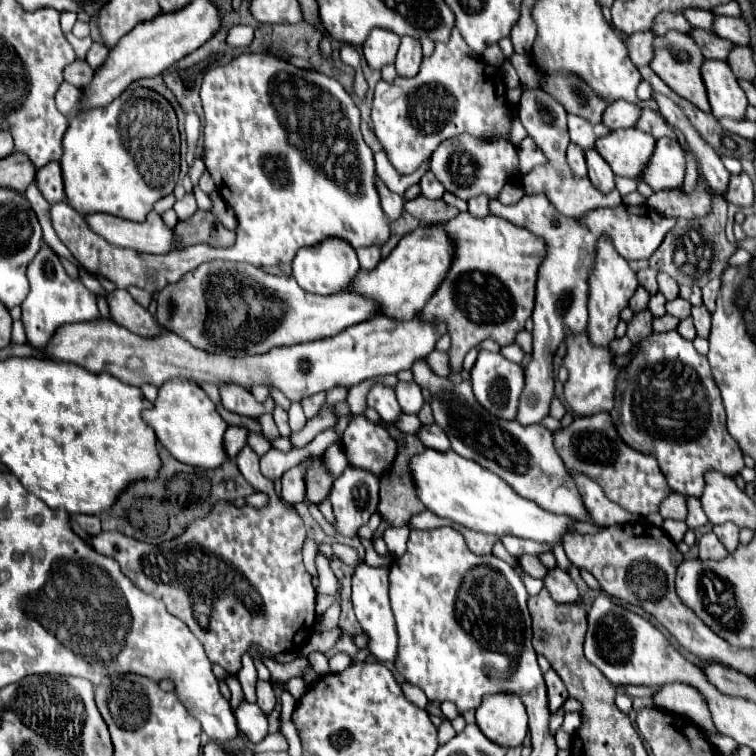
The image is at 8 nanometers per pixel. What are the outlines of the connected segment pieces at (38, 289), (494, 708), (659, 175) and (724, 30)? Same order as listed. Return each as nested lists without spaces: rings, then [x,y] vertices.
[[[45,242],[41,244],[41,250],[37,252],[35,260],[27,268],[27,278],[29,278],[31,290],[21,304],[21,310],[23,310],[21,320],[27,330],[27,344],[31,344],[33,348],[45,346],[45,342],[51,338],[55,328],[61,324],[87,322],[100,317],[95,294],[87,290],[79,280],[71,280],[67,276],[59,256],[49,244]]]
[[[487,694],[477,708],[477,726],[495,744],[519,746],[527,736],[527,708],[517,694]]]
[[[659,138],[655,154],[641,180],[655,192],[679,188],[685,178],[685,150],[675,138]]]
[[[717,16],[713,28],[715,28],[715,34],[717,34],[717,36],[729,38],[735,46],[749,46],[749,42],[751,42],[749,24],[747,24],[743,18]]]

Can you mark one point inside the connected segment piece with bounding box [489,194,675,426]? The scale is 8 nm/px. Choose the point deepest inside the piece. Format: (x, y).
(562, 289)

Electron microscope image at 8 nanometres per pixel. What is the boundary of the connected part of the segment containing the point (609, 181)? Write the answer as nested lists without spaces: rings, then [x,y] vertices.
[[[595,148],[585,150],[585,160],[587,160],[587,168],[589,168],[589,180],[599,186],[601,190],[613,190],[615,188],[615,174],[611,170],[611,166],[599,156],[599,152],[595,152]]]

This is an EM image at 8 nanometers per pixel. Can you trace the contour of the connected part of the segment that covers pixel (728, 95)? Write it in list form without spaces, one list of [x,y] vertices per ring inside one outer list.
[[[705,60],[701,76],[707,86],[713,116],[745,120],[745,110],[749,102],[741,86],[737,84],[737,78],[731,72],[729,64],[719,60]]]

